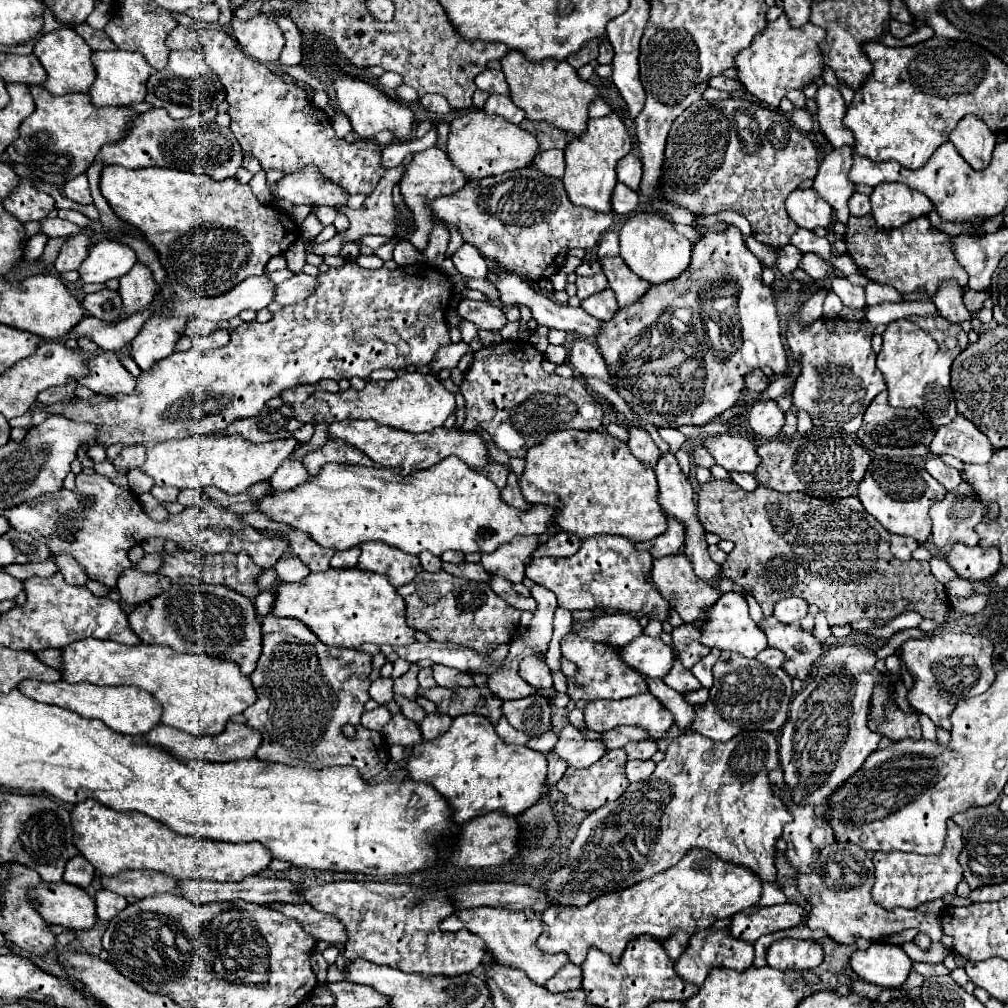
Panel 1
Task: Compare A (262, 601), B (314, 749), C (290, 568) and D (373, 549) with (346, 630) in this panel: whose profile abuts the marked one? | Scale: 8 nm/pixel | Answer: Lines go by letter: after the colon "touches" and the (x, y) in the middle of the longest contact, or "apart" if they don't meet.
A: touches (272, 601)
B: touches (313, 632)
C: touches (297, 580)
D: touches (379, 573)

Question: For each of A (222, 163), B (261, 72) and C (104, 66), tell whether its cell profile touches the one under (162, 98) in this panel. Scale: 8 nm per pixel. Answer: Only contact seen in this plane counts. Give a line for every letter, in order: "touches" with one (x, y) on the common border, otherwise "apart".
A: touches (167, 112)
B: touches (213, 72)
C: touches (146, 84)

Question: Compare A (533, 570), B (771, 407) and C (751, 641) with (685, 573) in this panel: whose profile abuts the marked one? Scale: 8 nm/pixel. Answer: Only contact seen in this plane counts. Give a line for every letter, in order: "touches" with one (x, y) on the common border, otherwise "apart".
A: touches (664, 599)
B: apart
C: touches (710, 606)

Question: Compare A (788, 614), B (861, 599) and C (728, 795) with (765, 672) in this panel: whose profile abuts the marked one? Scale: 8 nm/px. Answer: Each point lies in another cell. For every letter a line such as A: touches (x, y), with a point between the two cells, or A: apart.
A: apart
B: apart
C: touches (733, 736)

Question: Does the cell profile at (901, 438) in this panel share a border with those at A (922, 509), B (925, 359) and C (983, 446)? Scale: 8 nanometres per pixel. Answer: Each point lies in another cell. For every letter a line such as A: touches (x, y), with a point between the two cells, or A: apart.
A: touches (882, 455)
B: touches (910, 407)
C: touches (930, 443)

